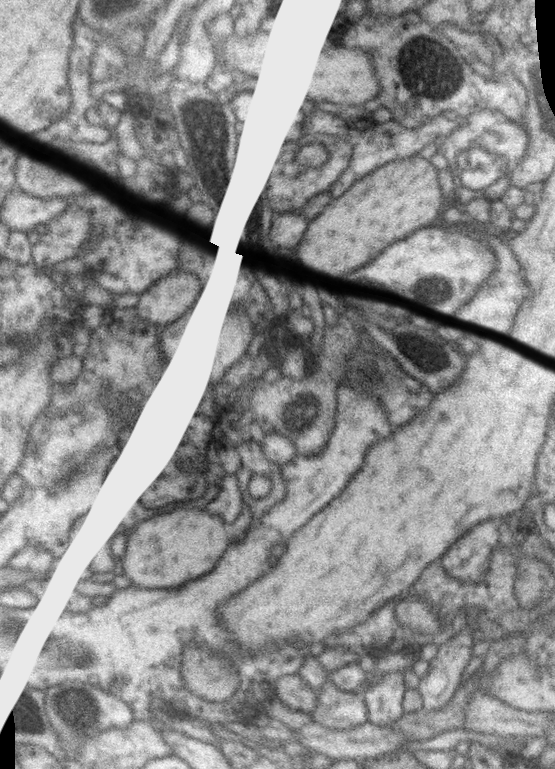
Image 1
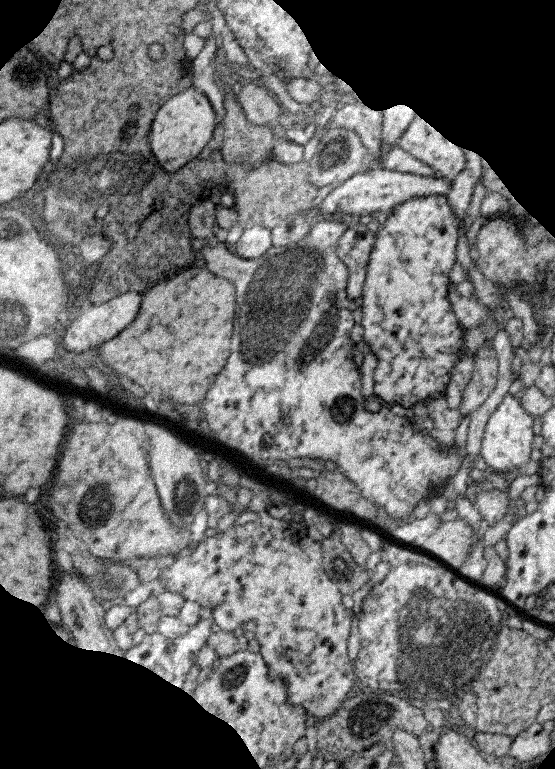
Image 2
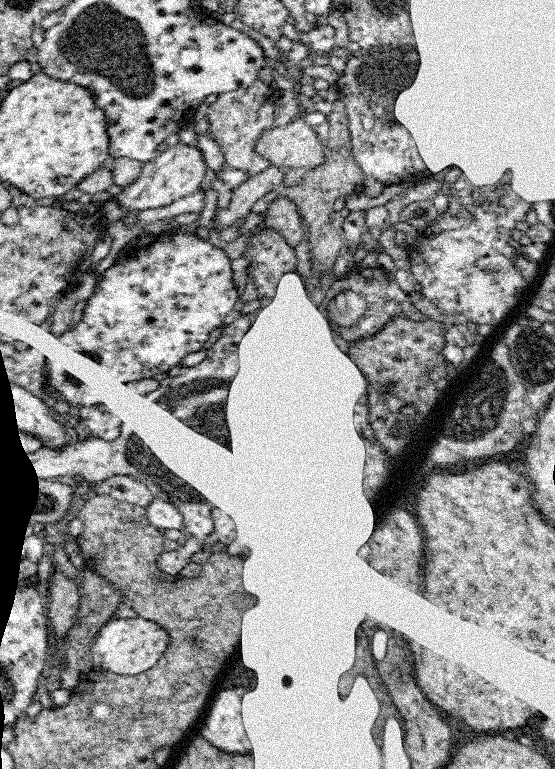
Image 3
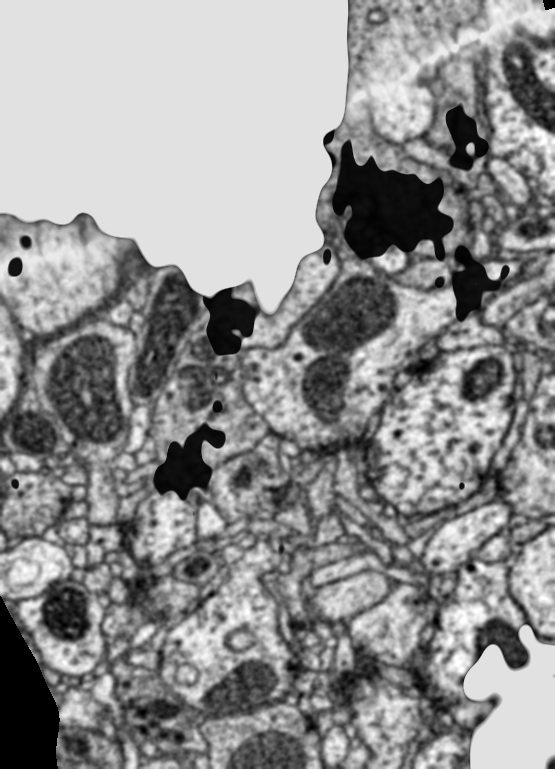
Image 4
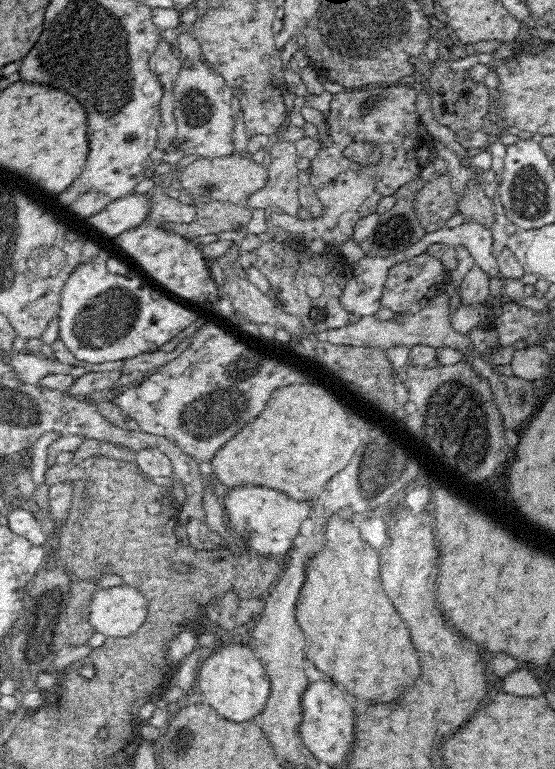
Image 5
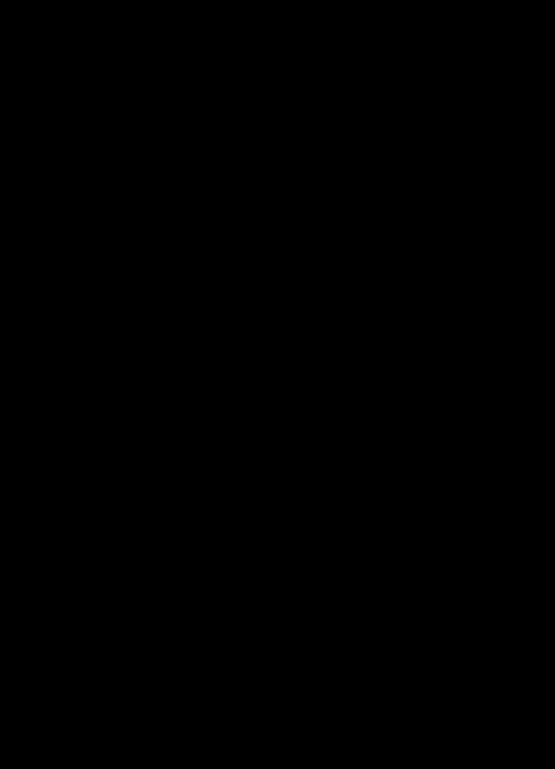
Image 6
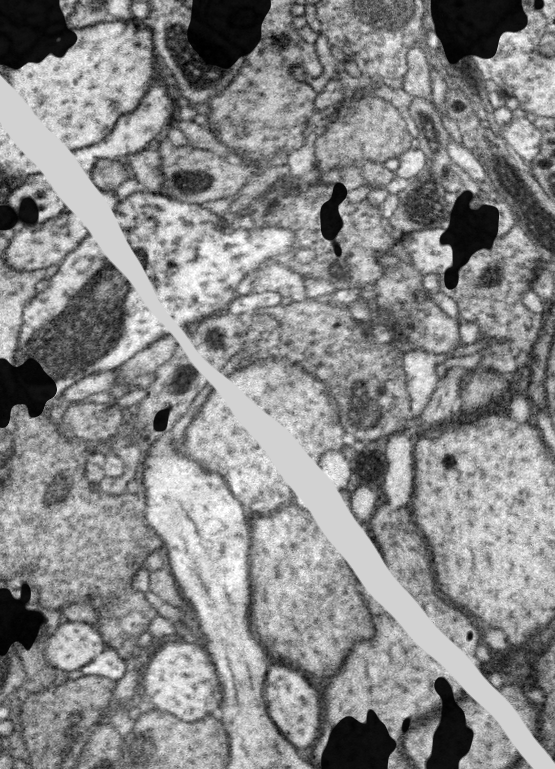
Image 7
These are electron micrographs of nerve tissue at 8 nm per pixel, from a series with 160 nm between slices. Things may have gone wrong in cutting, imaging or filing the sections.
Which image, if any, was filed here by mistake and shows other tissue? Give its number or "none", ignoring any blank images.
1

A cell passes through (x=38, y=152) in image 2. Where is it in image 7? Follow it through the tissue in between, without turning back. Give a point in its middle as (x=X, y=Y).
(x=179, y=676)

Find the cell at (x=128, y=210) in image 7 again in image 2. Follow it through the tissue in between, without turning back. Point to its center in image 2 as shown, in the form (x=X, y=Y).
(x=409, y=325)

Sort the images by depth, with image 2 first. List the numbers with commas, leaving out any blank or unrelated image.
2, 3, 4, 5, 7

